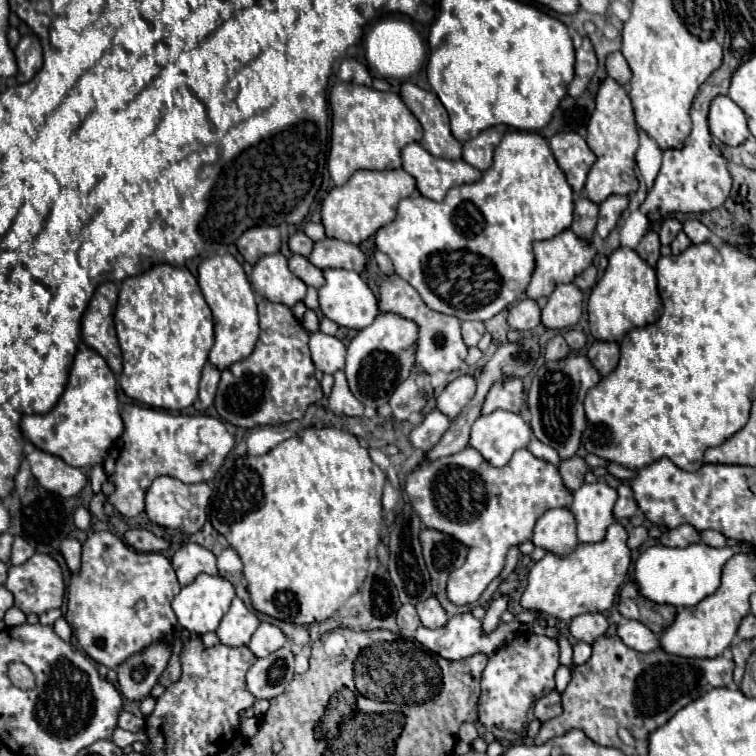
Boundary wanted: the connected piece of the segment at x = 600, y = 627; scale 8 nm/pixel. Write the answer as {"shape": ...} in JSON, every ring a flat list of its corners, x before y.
{"shape":[[598,612,580,614,570,622,570,634,576,640,588,642,588,644,592,644,596,638,600,638,606,630,608,630,608,620,604,618,604,614,598,614]]}

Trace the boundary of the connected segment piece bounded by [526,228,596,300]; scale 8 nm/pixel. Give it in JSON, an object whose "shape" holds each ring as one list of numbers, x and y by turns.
{"shape":[[570,228,556,234,554,238,548,238,548,240,542,240,534,246,534,254,536,254,536,270,532,274,532,280,526,288,526,294,528,298,532,300,538,300,540,296,550,296,552,290,558,286,558,284,568,284,572,282,582,270,586,270,594,256,596,256,596,246,592,242,586,242,582,238,578,238]]}

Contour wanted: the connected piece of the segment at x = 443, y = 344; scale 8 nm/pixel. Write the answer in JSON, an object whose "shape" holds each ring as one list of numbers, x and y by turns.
{"shape":[[390,274,384,278,378,278,378,314,398,314,402,318,412,320,418,326,418,340,416,340,416,364,428,372,434,374,438,370,452,372,458,370,464,364,464,358,468,354,468,348,460,336,460,320,456,316,448,316,436,310,430,310,418,292,402,280,398,274]]}

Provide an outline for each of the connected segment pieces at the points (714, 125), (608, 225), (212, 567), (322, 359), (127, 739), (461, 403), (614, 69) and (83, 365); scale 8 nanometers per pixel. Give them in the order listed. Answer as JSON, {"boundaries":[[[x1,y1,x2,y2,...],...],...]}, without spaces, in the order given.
{"boundaries":[[[716,96,712,100,708,124,712,136,726,146,740,146,750,136,742,108,728,96]],[[612,194,600,204,598,226,596,226,596,232,600,238,608,236,608,232,616,226,618,218,626,208,628,208,628,196,622,196,622,194]],[[192,542,180,546,180,550,172,556,172,566,174,566,178,582,182,586,190,584,202,572,204,574,218,574,216,556,210,550,206,550,204,546,192,544]],[[312,332,310,334,310,354,312,354,314,366,322,372,334,374,338,370,344,370,346,346,334,336]],[[116,728,116,730,114,730,114,738,112,738,112,742,114,742,116,746,120,746,120,748,132,746,134,742,142,742,144,746,150,746,150,738,146,736,144,730,138,732,138,734,132,734,132,732,126,732,126,730,122,730,122,728]],[[460,376,450,382,444,392,436,398,436,410,440,410,446,418,456,418,460,410,472,400,476,392,476,380,472,376]],[[612,52,606,60,606,70,608,70,608,76,612,76,616,82,628,86,630,78,632,78,632,72,630,72,630,66,626,62,626,58,622,56,622,52]],[[82,348,70,368,70,378,58,404,46,414,22,416,22,434,40,450,60,456,72,466,94,466,102,464,108,448,124,432,124,424,118,414,116,378,106,360,92,348]]]}

